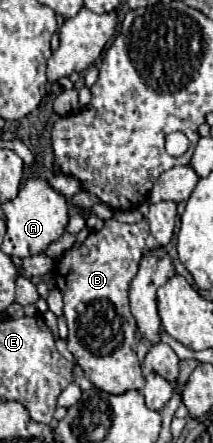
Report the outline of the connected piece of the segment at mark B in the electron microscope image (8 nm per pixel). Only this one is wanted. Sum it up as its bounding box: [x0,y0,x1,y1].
[54,219,148,395]

